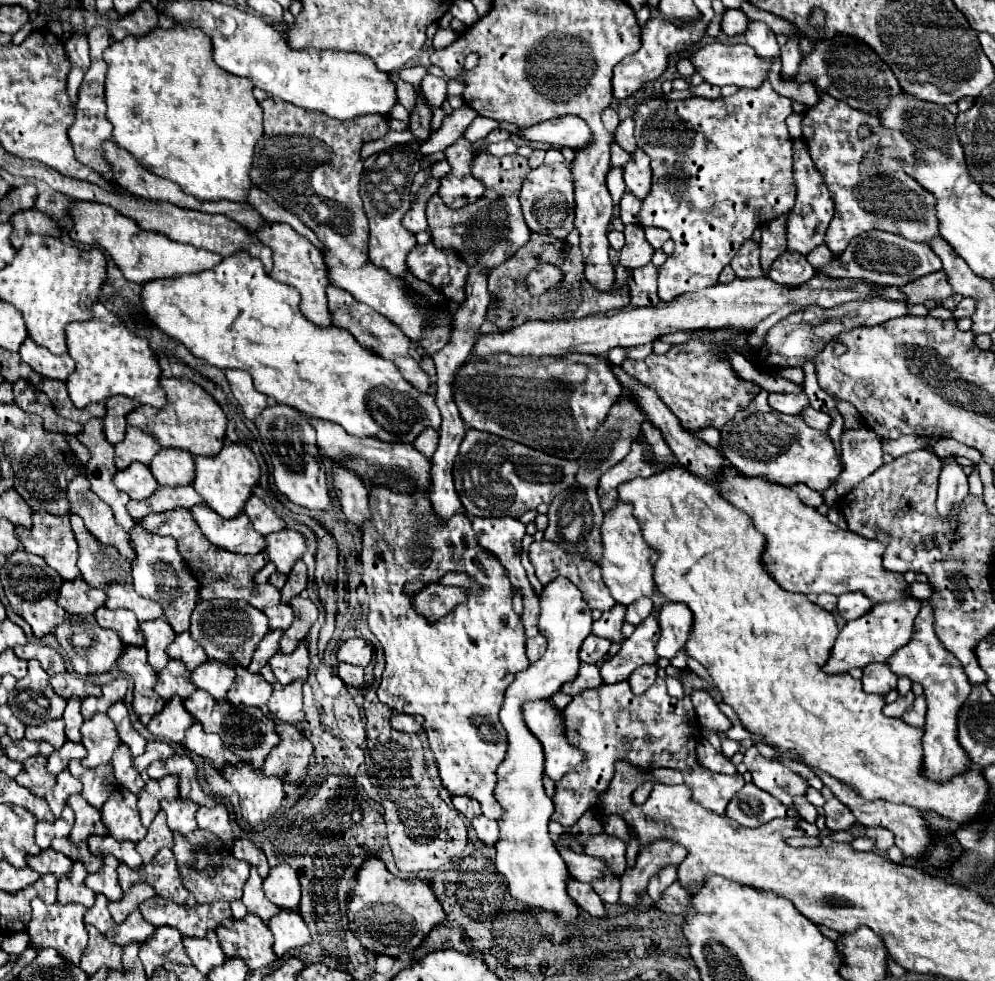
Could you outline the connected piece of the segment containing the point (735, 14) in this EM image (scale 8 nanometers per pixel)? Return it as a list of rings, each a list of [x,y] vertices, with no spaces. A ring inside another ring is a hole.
[[[725,10],[723,20],[721,20],[721,30],[727,36],[743,34],[747,30],[747,22],[749,22],[749,18],[741,10]]]

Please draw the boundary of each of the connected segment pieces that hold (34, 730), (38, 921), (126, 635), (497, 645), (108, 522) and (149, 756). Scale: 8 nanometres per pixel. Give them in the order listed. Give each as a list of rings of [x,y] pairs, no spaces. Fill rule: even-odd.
[[[55,718],[51,722],[43,722],[39,726],[27,726],[25,736],[29,740],[47,740],[55,748],[59,748],[67,740],[65,738],[65,722],[63,722],[63,718]]]
[[[35,898],[31,902],[31,906],[33,906],[33,918],[31,918],[29,928],[27,928],[27,932],[31,936],[31,946],[35,946],[35,948],[51,946],[63,958],[71,960],[73,964],[79,964],[79,956],[83,954],[83,950],[87,946],[87,930],[85,930],[85,924],[83,924],[85,906],[79,906],[79,904],[59,906],[59,902],[45,904],[41,898]]]
[[[103,606],[95,612],[95,618],[99,626],[119,632],[125,644],[143,646],[143,632],[139,630],[139,620],[131,610],[109,610]]]
[[[373,484],[369,492],[369,510],[371,518],[361,528],[363,584],[369,594],[367,622],[369,630],[379,638],[385,650],[386,662],[377,696],[397,712],[419,714],[425,718],[423,726],[429,736],[443,786],[451,794],[465,794],[479,800],[481,812],[487,818],[497,820],[503,814],[503,808],[493,798],[497,782],[495,770],[507,752],[507,734],[499,722],[499,706],[503,704],[503,694],[515,680],[515,674],[529,666],[525,656],[523,624],[511,608],[513,586],[501,562],[477,544],[471,522],[465,514],[453,514],[447,522],[439,524],[431,518],[431,500],[427,494],[395,494],[393,490],[387,490],[387,486],[377,484]],[[445,572],[465,572],[481,588],[469,588],[469,600],[455,606],[437,622],[429,622],[415,610],[413,596],[405,594],[405,584],[411,580],[421,580],[423,586],[437,584]]]
[[[75,476],[69,482],[67,498],[71,512],[79,514],[85,520],[87,530],[99,542],[107,546],[115,546],[127,562],[135,560],[135,552],[129,546],[129,534],[115,522],[111,508],[99,496],[93,494],[91,484],[87,482],[85,476]]]
[[[149,740],[145,752],[139,758],[133,758],[133,764],[143,774],[151,762],[155,762],[155,760],[167,760],[173,754],[175,754],[175,750],[167,742],[163,742],[163,740]]]

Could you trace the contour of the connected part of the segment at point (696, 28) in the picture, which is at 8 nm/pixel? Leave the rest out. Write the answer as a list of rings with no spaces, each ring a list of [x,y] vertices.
[[[649,18],[647,24],[643,26],[645,40],[643,40],[643,46],[639,48],[639,52],[623,58],[623,62],[619,62],[619,66],[615,66],[613,96],[623,100],[623,98],[635,94],[643,84],[659,80],[667,70],[669,56],[671,54],[685,54],[691,48],[695,48],[703,40],[705,28],[707,28],[707,24],[705,24],[703,18],[693,20],[693,22],[683,22],[681,26],[675,26],[673,22],[665,22],[665,20],[659,20],[659,18]]]

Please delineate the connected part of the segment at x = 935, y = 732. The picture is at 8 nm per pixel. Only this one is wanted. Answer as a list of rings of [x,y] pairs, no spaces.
[[[921,600],[921,604],[923,604],[923,608],[915,620],[917,630],[915,630],[911,642],[907,646],[903,646],[901,650],[897,650],[887,664],[891,666],[891,670],[897,676],[907,676],[909,680],[919,682],[925,690],[927,722],[925,722],[925,736],[923,736],[923,750],[925,750],[923,770],[925,770],[927,778],[945,782],[945,780],[965,772],[969,766],[969,758],[957,742],[955,722],[957,722],[959,706],[963,706],[963,702],[967,700],[967,696],[971,692],[971,684],[963,672],[961,662],[955,656],[951,656],[947,650],[943,650],[943,644],[935,636],[931,604],[927,600]]]

